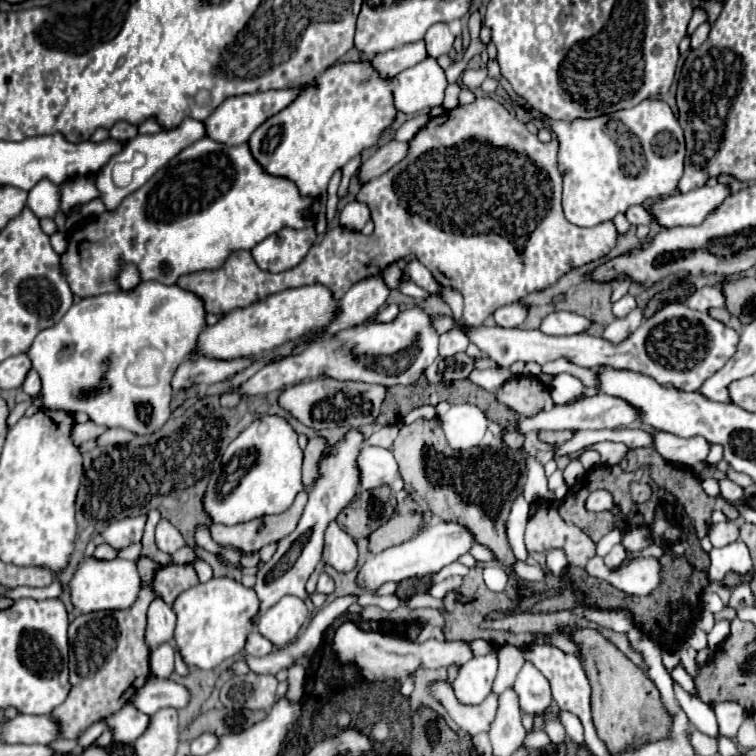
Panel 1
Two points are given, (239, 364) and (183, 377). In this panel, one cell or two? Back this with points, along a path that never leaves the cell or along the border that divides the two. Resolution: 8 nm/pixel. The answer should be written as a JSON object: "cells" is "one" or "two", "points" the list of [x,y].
{"cells":"one","points":[[185,373]]}

